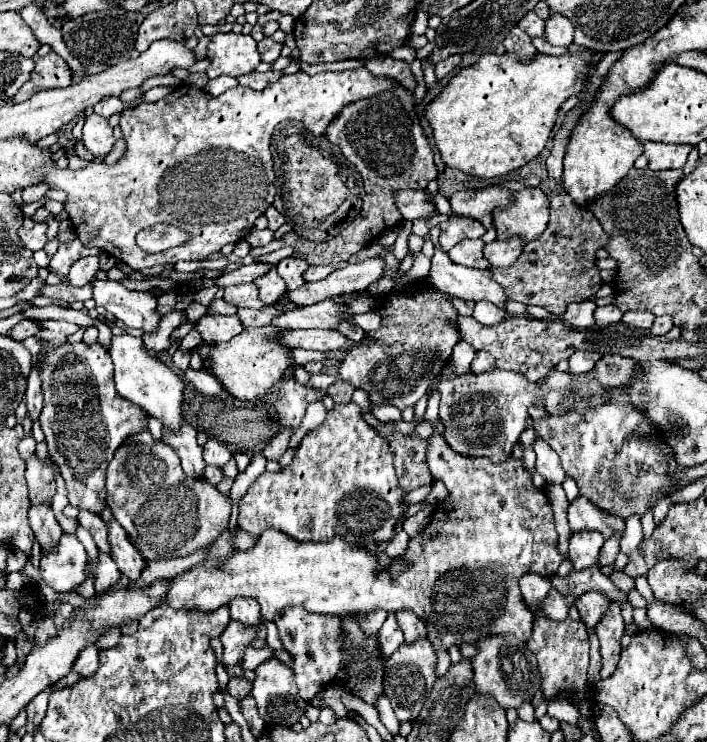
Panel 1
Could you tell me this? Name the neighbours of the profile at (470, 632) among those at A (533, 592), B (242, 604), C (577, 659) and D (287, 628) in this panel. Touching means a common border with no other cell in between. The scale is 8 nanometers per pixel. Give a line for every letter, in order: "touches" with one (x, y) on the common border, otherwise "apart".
A: touches (522, 594)
B: touches (253, 598)
C: touches (532, 630)
D: touches (304, 610)

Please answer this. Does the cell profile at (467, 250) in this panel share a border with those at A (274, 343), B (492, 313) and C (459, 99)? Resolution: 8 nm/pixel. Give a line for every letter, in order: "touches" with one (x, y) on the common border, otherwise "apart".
A: apart
B: apart
C: apart

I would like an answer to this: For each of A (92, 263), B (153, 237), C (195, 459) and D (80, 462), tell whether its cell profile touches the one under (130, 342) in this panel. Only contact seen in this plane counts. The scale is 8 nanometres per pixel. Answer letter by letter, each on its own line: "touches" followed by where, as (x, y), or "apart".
A: apart
B: apart
C: touches (176, 432)
D: touches (116, 388)

